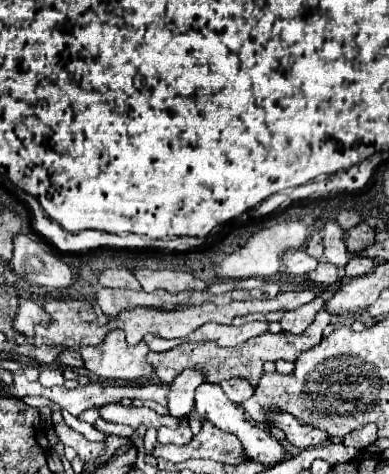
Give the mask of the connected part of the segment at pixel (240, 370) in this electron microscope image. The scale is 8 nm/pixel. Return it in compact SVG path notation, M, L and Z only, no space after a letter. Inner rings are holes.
M321 310L315 318L315 322L303 332L303 334L289 334L289 332L279 332L279 334L261 334L255 338L245 340L243 344L235 346L235 348L221 348L215 342L185 342L181 346L175 346L167 352L149 352L147 354L147 362L153 366L157 378L163 384L171 384L175 380L177 374L181 374L181 370L185 368L195 368L195 370L205 370L205 378L207 382L223 382L235 376L247 378L253 386L259 382L261 374L263 374L263 364L265 362L277 362L277 360L289 360L295 362L297 356L309 348L313 348L315 344L321 342L323 336L323 328L331 322L331 316L327 310Z

